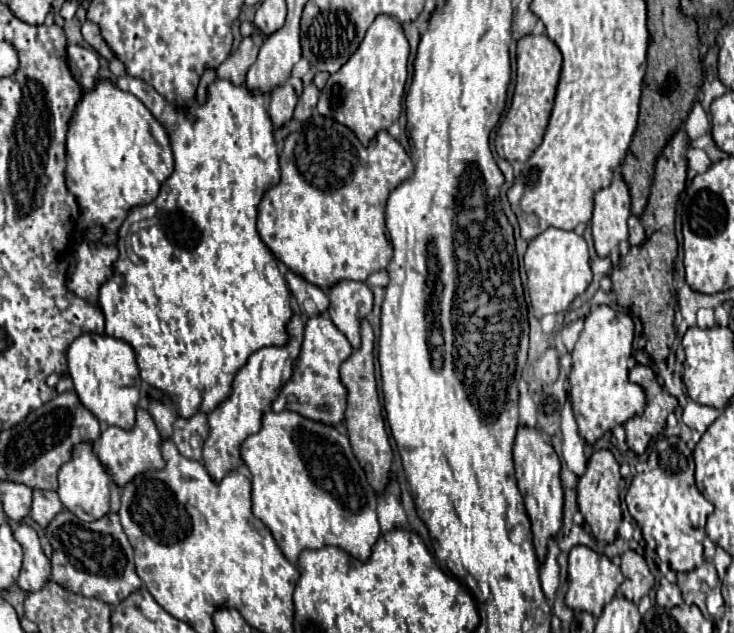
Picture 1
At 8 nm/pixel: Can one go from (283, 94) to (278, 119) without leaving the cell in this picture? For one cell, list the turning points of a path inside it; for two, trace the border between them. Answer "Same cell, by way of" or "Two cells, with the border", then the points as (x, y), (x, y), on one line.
Same cell, by way of (278, 107)

